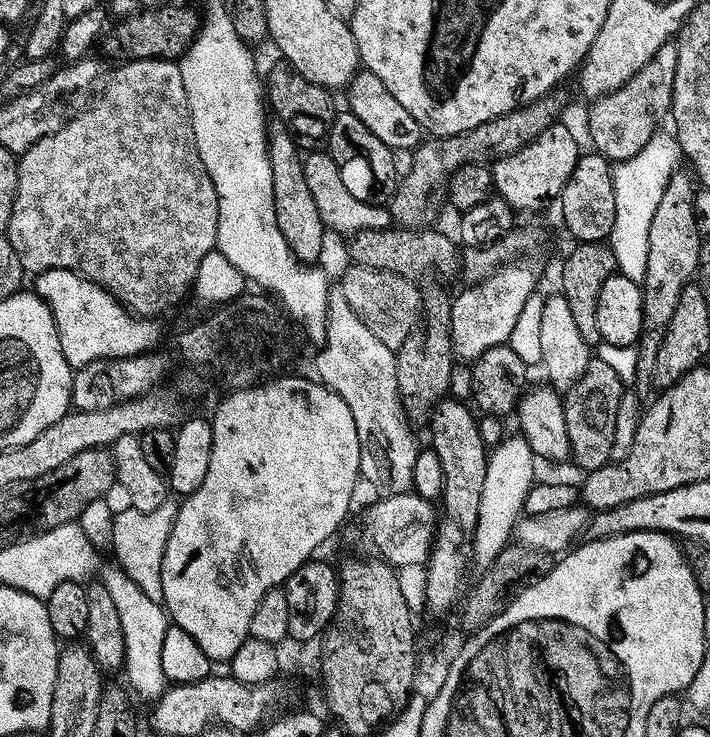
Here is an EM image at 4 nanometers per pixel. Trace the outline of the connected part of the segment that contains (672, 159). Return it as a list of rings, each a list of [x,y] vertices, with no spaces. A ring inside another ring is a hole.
[[[668,134],[665,140],[653,138],[637,156],[617,163],[612,169],[614,182],[614,226],[610,237],[610,251],[616,259],[619,275],[643,285],[646,274],[646,250],[650,238],[650,218],[662,202],[662,190],[682,164],[680,144],[675,135]]]

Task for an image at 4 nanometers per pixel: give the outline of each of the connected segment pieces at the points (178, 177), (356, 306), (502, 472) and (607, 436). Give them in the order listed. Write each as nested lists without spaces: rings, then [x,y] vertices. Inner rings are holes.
[[[131,58],[123,62],[125,64],[103,84],[88,112],[74,117],[73,120],[71,117],[52,136],[34,142],[25,152],[19,153],[17,192],[8,219],[6,235],[25,273],[36,276],[54,268],[71,268],[81,276],[85,276],[87,280],[92,280],[106,289],[133,316],[156,318],[159,317],[159,312],[174,307],[187,292],[189,295],[202,258],[206,258],[206,254],[210,254],[216,248],[218,194],[208,173],[204,171],[203,161],[198,160],[193,148],[194,128],[190,123],[190,101],[182,86],[179,63],[174,60],[133,60]]]
[[[352,266],[340,280],[339,295],[346,298],[350,310],[362,318],[366,330],[382,342],[382,346],[398,350],[417,331],[422,320],[422,292],[413,281],[373,268]]]
[[[522,435],[511,436],[501,440],[491,449],[486,466],[486,482],[482,482],[476,534],[472,537],[470,545],[471,555],[475,563],[477,560],[480,566],[492,564],[502,549],[509,547],[516,524],[524,511],[526,494],[537,479],[536,465],[538,464],[530,446]]]
[[[589,359],[586,370],[576,379],[576,385],[563,393],[566,431],[572,447],[571,459],[585,473],[598,470],[610,461],[610,448],[615,438],[615,419],[624,396],[620,376],[604,360]]]

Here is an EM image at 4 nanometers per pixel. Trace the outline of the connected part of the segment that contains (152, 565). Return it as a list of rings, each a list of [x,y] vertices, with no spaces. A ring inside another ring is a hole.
[[[170,498],[158,510],[150,512],[124,506],[124,509],[121,512],[119,509],[113,518],[113,540],[110,545],[110,552],[116,555],[115,567],[124,572],[126,578],[130,578],[130,582],[134,582],[134,586],[138,586],[138,590],[142,590],[142,594],[146,594],[146,598],[150,598],[150,602],[159,605],[163,605],[164,602],[164,595],[162,594],[162,558],[166,554],[166,542],[172,533],[172,527],[179,509],[180,504],[175,499]]]

